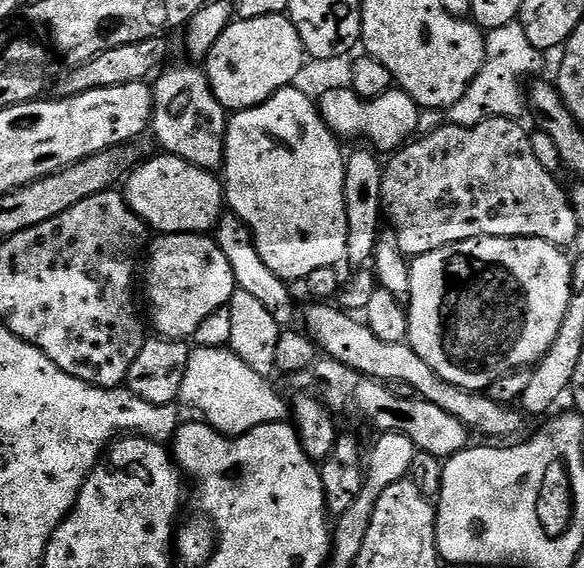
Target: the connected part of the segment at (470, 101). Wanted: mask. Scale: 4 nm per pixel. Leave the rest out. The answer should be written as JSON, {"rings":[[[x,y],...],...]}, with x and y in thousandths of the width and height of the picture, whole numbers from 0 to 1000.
{"rings":[[[887,39],[839,51],[830,63],[830,109],[817,137],[810,137],[803,158],[796,158],[796,165],[789,165],[789,173],[783,173],[783,180],[776,180],[776,187],[764,192],[762,204],[752,194],[726,195],[717,206],[717,232],[740,232],[760,217],[760,211],[767,218],[808,225],[844,208],[880,211],[894,206],[896,190],[899,197],[896,139],[921,123],[923,106],[926,93],[913,81],[913,74],[906,74],[899,53]]]}

